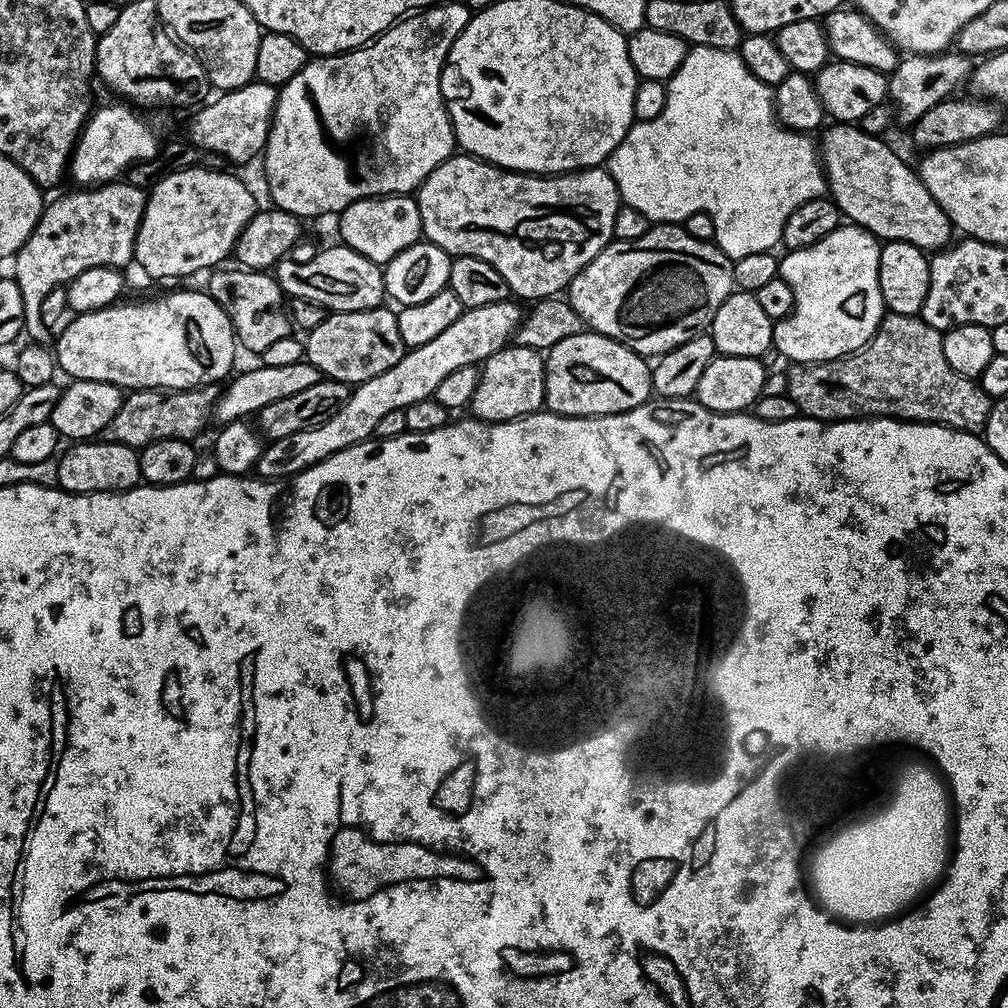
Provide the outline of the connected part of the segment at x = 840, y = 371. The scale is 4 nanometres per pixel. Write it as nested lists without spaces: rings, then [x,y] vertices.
[[[888,312],[876,327],[872,339],[860,351],[822,362],[789,363],[786,368],[786,395],[794,398],[794,406],[798,406],[800,416],[810,420],[835,422],[887,418],[913,424],[941,424],[944,428],[956,428],[960,432],[983,433],[994,403],[993,397],[988,396],[973,377],[958,374],[958,370],[946,362],[946,354],[942,354],[943,341],[944,333],[930,326],[920,315]]]

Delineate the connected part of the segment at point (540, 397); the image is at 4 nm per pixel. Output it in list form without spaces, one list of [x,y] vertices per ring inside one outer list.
[[[505,346],[479,365],[478,386],[472,395],[470,412],[475,419],[497,424],[503,420],[519,420],[545,407],[544,356],[535,348]]]

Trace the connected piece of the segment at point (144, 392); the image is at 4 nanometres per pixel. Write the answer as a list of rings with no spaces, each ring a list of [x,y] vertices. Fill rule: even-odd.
[[[201,386],[199,388],[142,388],[127,393],[112,421],[105,426],[102,436],[105,440],[113,440],[122,446],[130,446],[137,450],[150,446],[150,442],[162,442],[162,438],[182,438],[195,441],[196,435],[207,426],[214,412],[218,392],[215,387]]]

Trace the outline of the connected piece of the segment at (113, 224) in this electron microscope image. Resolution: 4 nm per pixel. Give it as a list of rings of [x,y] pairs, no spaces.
[[[117,178],[106,184],[85,187],[80,192],[68,192],[60,196],[56,201],[45,207],[44,213],[38,218],[38,226],[26,238],[26,242],[16,251],[11,261],[11,275],[16,281],[18,290],[22,290],[22,306],[24,307],[24,332],[29,337],[36,338],[42,332],[40,323],[40,307],[42,298],[50,294],[50,290],[64,288],[82,270],[90,270],[94,266],[106,266],[107,268],[127,269],[127,264],[133,263],[136,255],[136,235],[142,222],[142,214],[146,210],[148,192],[140,189],[136,184],[127,184],[127,179]]]

